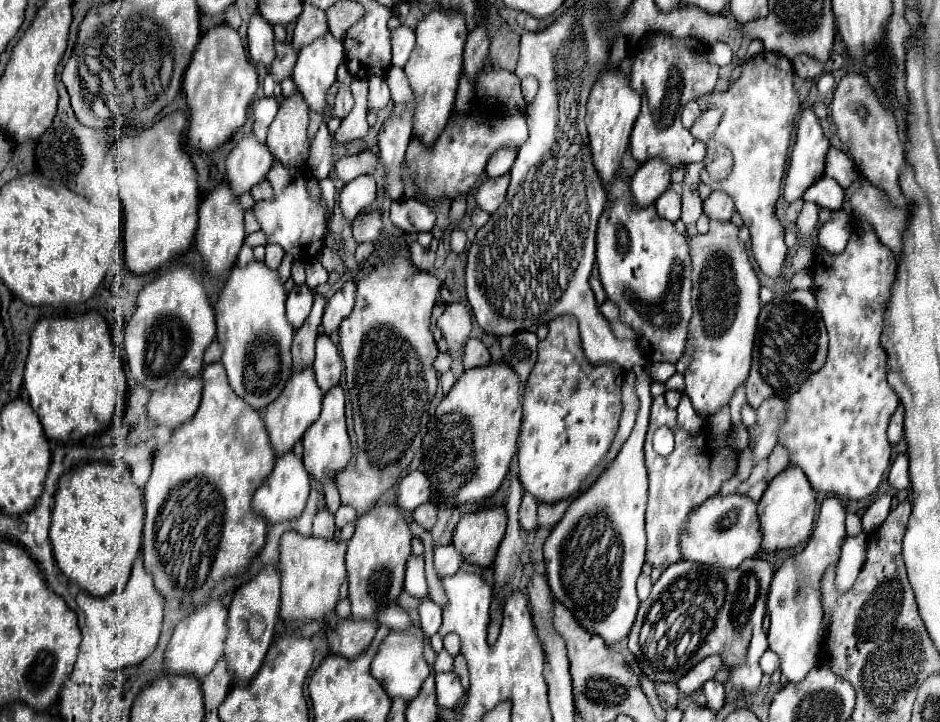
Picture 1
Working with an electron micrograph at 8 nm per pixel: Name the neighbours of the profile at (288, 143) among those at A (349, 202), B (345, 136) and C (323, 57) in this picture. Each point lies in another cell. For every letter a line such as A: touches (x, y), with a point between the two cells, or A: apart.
A: apart
B: apart
C: touches (304, 100)

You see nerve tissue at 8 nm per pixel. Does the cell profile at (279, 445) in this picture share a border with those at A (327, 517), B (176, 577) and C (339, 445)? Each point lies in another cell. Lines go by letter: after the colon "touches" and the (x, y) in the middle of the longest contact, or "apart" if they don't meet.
A: apart
B: touches (267, 434)
C: touches (315, 420)

